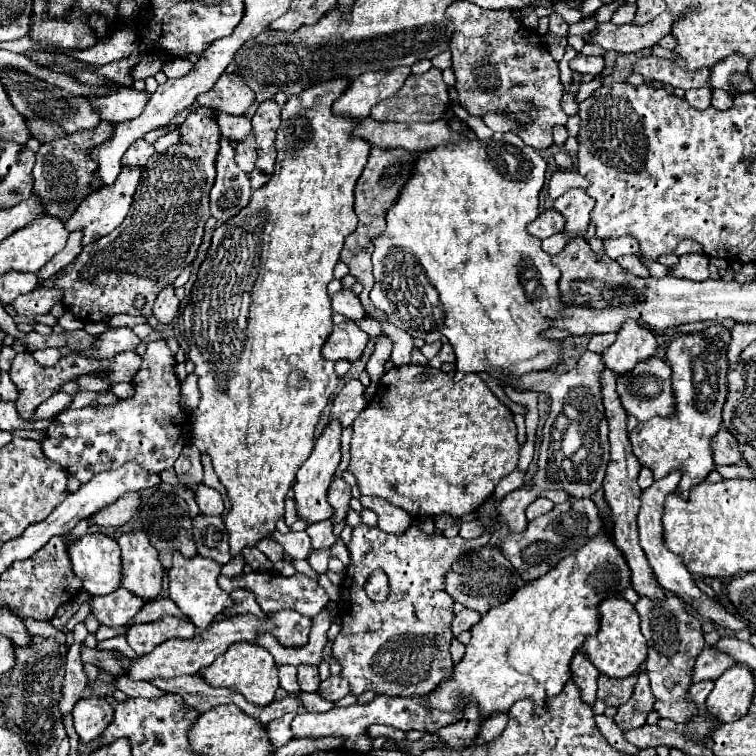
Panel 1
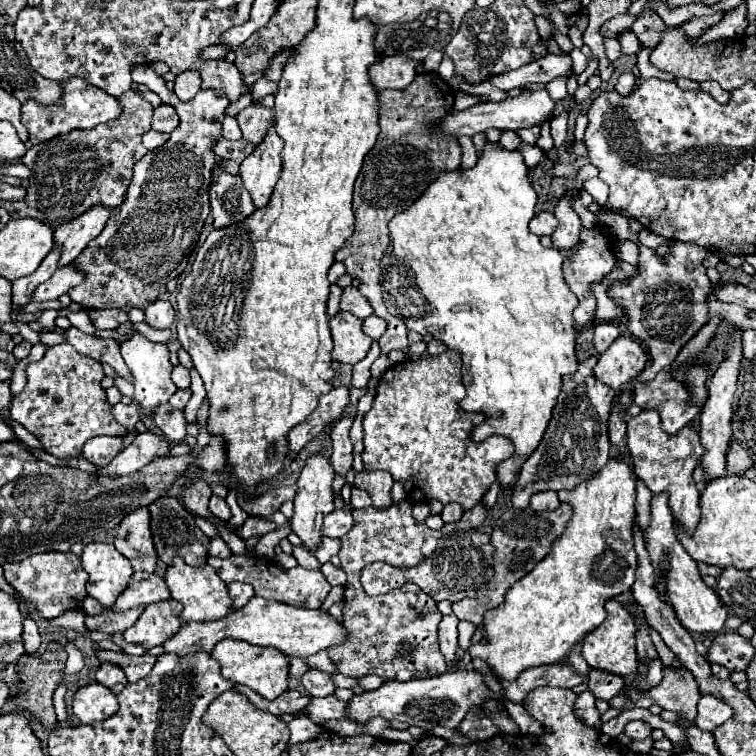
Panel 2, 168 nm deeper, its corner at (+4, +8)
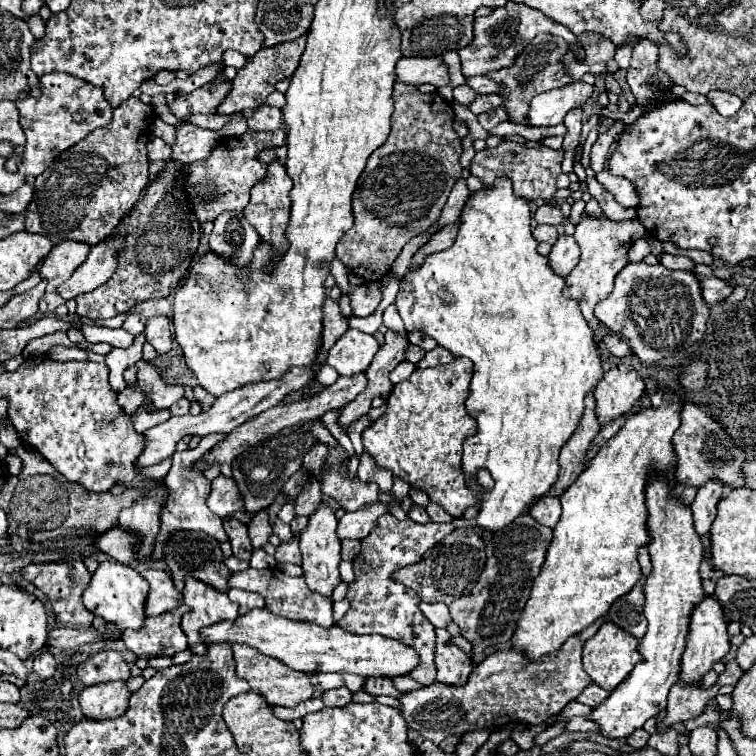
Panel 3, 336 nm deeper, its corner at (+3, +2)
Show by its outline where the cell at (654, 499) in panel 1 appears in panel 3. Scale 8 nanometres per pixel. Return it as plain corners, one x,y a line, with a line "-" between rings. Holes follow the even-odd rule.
706,597
690,617
690,633
686,651
682,657
682,671
680,671
680,683
684,685
696,685
702,681
702,677
712,669
714,663
718,663
726,653
730,651
730,635
726,631
726,621
720,603
714,597

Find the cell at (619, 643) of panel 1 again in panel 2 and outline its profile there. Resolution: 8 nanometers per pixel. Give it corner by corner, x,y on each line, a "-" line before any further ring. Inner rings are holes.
609,599
605,603
607,609
607,619
595,627
587,637
583,645
583,657
593,669
605,669
617,675
635,675
637,673
637,651
635,651
635,635
637,635
637,625
633,617
629,617
629,609
625,609
623,603
617,599

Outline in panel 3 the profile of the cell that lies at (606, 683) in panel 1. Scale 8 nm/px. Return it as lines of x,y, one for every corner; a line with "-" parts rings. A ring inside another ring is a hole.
590,683
590,685
576,697
576,701
584,703
584,705
590,705
590,707
596,707
596,705
600,705
608,695
610,695
608,691
604,691
602,687

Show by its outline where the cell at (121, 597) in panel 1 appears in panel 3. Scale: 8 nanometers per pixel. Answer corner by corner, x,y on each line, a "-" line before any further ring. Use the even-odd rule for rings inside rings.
146,569
142,577
150,583
150,593
146,599
146,615
160,615
172,611
174,607
182,605
182,593
176,591
170,573
162,569

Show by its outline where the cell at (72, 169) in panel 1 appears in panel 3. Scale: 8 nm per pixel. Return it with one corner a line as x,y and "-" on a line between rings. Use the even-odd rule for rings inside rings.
130,97
114,109
108,127
92,131
82,143
60,155
34,181
34,199
24,213
26,231
46,235
54,245
66,239
96,245
110,235
148,185
146,143
152,119
150,105

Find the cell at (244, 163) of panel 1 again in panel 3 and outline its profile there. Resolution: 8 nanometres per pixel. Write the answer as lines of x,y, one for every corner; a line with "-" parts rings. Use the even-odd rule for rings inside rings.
262,105
248,119
248,127
252,131
276,131
282,125
282,111
270,105

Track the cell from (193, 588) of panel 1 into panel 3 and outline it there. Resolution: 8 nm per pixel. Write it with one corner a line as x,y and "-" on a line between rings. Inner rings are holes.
186,577
184,603
190,607
190,613
182,617
182,631
188,635
190,651
194,655
206,655
208,645
200,637
200,629
224,619
236,619
238,605
232,603
226,593
192,577

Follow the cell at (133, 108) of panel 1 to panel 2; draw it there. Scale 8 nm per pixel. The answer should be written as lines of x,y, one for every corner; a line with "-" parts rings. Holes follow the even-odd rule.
83,79
65,81
65,83
61,83
61,87
63,87
63,97
61,97
61,101
57,105
43,107
43,105
37,105
35,101
27,101
23,105
23,109
21,109
21,123
27,127
29,141
33,145
49,141
51,137
57,137
57,135
65,135
65,133
69,133
73,129
97,127
97,125
101,125
105,121
115,119
121,113
121,103
119,103
117,97
97,89
95,85
89,85

